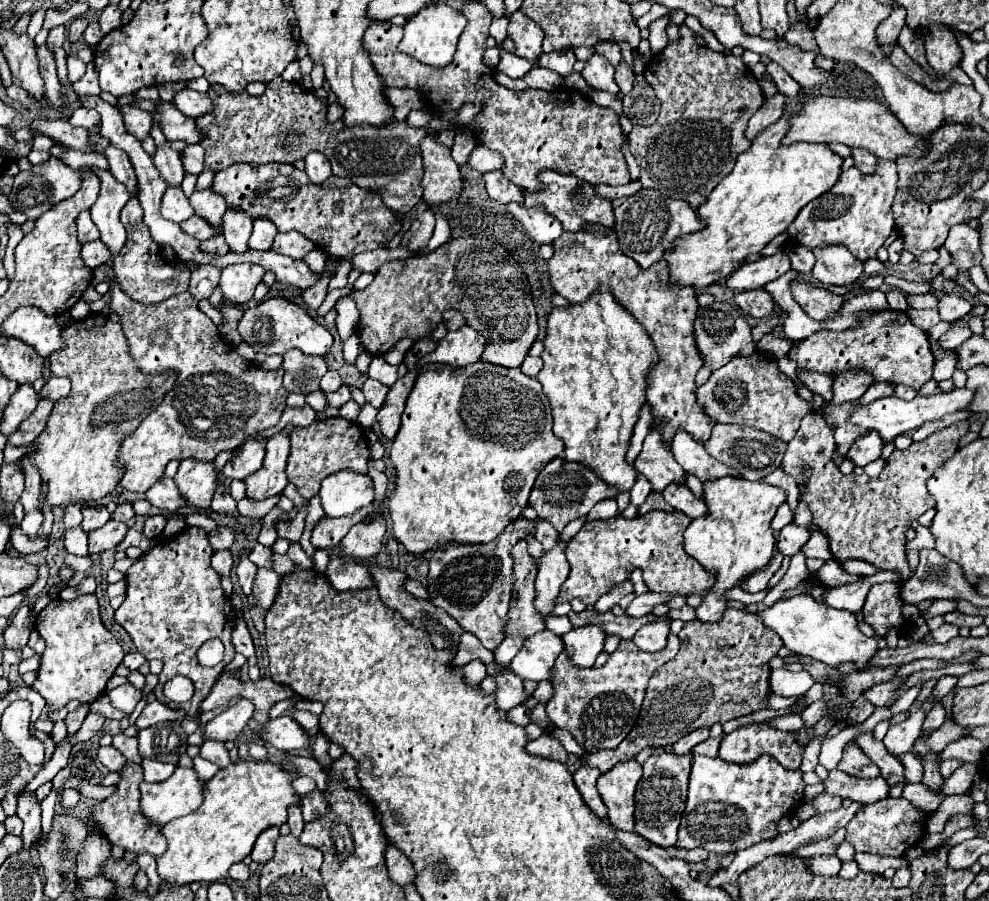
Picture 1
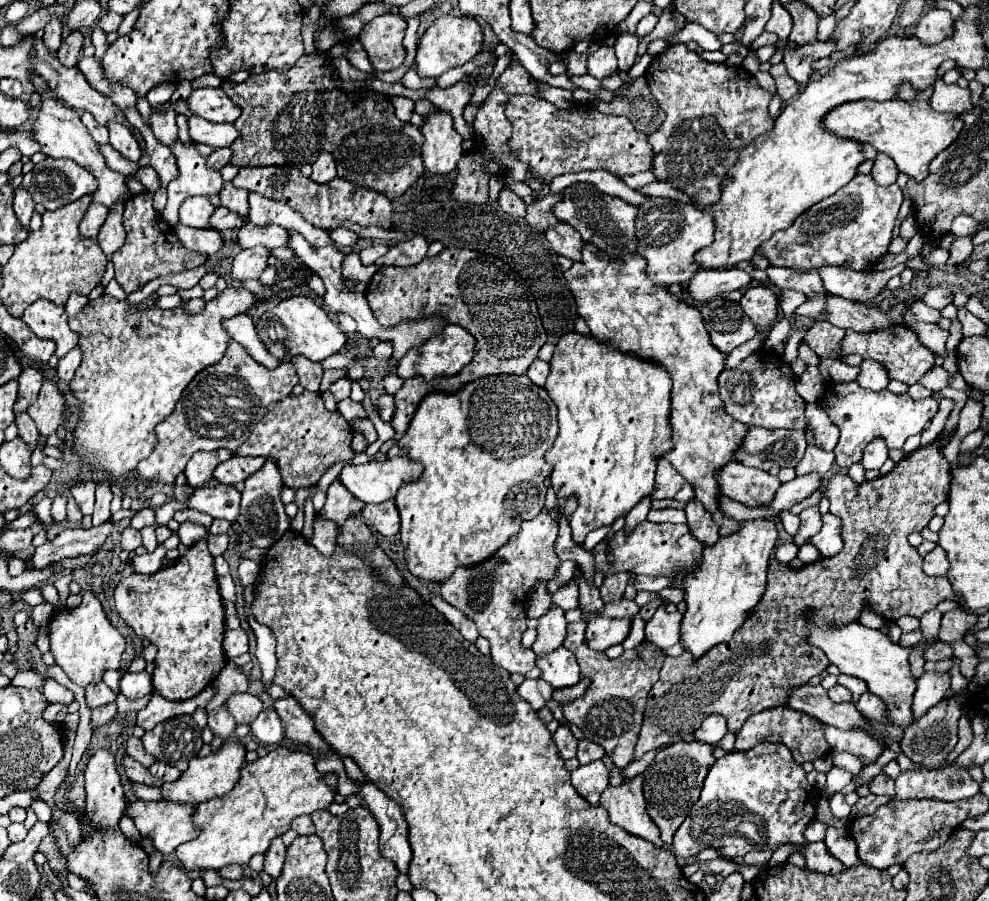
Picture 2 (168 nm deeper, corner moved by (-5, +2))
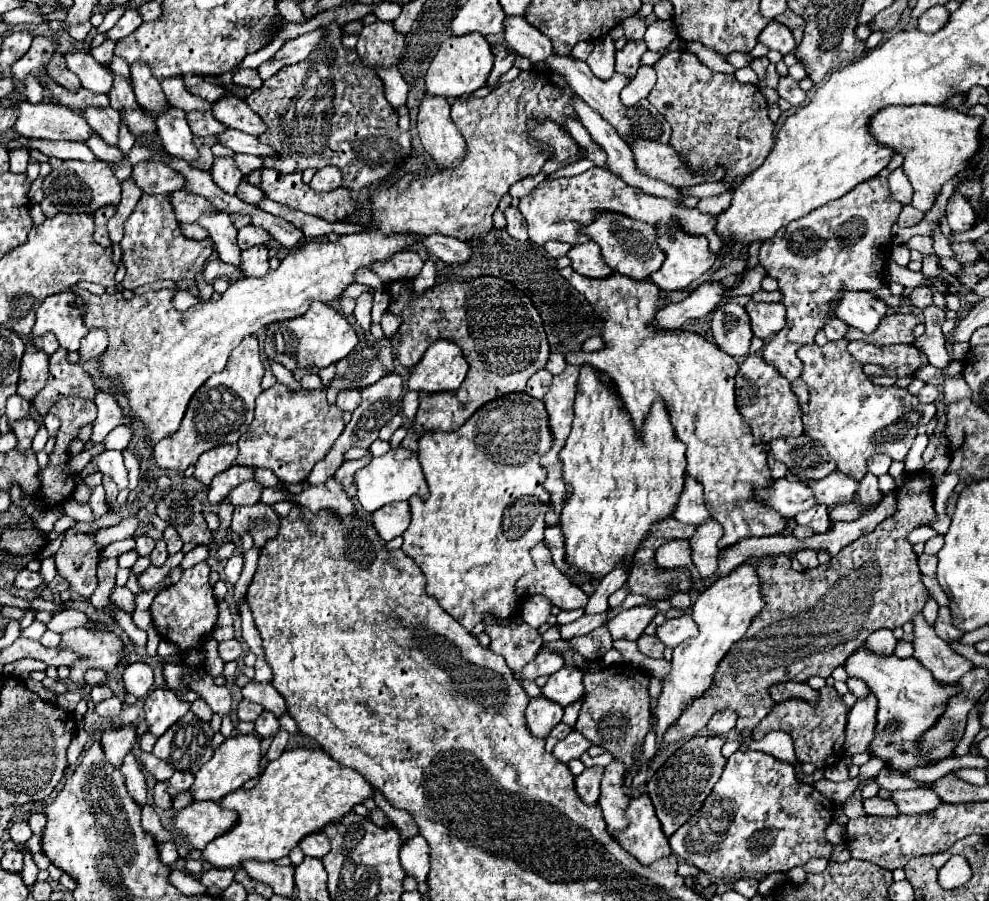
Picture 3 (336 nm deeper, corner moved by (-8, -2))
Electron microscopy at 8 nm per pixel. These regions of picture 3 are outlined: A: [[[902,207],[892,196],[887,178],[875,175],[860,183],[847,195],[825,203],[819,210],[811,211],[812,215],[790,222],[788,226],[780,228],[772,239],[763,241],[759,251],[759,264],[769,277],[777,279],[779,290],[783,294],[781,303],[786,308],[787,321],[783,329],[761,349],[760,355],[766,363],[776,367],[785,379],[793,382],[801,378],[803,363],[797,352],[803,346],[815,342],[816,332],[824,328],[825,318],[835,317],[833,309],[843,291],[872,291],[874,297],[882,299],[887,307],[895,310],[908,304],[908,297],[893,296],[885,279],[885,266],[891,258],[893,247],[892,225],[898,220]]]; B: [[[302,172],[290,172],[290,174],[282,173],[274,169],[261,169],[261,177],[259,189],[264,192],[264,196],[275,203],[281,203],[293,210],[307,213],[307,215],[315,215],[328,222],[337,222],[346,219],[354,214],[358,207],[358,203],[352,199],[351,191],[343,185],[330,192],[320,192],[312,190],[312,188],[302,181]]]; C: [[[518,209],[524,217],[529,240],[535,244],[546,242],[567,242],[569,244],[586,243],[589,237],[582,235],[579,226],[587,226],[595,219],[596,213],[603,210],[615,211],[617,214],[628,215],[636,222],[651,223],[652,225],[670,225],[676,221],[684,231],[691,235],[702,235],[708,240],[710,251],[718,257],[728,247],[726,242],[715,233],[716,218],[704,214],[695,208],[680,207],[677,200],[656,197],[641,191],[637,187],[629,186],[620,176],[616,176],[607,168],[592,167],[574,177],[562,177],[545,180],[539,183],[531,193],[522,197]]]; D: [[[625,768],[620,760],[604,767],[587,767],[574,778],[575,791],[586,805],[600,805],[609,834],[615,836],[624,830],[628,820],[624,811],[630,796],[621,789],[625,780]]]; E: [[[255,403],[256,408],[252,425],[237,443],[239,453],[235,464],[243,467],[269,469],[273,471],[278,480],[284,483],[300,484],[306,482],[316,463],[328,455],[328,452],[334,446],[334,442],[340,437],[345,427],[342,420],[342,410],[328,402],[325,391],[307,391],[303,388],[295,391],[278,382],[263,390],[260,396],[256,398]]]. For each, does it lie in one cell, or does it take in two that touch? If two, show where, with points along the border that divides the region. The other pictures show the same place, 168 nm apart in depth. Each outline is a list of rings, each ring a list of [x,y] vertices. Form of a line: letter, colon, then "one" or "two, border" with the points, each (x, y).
A: one
B: one
C: one
D: two, border (605, 768), (600, 779), (600, 793), (597, 803)
E: one

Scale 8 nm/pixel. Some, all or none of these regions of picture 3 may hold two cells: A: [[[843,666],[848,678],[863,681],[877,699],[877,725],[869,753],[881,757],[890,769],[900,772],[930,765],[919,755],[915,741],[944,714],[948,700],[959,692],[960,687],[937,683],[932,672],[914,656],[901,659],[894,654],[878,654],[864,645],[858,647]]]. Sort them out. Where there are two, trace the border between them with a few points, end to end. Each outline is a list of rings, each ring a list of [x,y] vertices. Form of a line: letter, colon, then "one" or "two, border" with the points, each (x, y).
A: one

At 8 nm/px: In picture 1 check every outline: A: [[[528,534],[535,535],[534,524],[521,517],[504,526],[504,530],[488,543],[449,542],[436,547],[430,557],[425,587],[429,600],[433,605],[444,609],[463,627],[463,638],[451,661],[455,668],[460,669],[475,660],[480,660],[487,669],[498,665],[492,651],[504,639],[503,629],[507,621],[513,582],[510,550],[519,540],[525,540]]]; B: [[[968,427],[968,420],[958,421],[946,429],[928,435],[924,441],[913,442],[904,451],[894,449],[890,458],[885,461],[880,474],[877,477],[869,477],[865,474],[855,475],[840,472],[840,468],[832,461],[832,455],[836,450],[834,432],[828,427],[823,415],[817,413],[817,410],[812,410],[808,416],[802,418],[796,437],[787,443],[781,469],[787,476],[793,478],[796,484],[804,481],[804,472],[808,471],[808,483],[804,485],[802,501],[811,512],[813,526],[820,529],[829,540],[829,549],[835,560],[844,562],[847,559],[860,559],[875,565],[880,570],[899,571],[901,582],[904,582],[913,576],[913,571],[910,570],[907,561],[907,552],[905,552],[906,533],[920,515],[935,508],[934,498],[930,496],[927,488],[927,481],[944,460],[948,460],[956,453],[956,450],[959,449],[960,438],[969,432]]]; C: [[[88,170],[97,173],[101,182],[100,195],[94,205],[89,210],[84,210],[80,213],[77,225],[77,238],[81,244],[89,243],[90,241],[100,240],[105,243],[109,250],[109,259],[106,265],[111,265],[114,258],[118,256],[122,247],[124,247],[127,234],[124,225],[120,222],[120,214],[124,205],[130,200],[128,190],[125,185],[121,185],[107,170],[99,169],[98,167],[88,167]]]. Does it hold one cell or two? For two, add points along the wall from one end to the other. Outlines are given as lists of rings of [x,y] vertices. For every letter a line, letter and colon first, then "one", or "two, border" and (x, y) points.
A: two, border (463, 630), (469, 631), (484, 647), (491, 651)
B: one
C: two, border (89, 210), (91, 220), (100, 235), (99, 239)

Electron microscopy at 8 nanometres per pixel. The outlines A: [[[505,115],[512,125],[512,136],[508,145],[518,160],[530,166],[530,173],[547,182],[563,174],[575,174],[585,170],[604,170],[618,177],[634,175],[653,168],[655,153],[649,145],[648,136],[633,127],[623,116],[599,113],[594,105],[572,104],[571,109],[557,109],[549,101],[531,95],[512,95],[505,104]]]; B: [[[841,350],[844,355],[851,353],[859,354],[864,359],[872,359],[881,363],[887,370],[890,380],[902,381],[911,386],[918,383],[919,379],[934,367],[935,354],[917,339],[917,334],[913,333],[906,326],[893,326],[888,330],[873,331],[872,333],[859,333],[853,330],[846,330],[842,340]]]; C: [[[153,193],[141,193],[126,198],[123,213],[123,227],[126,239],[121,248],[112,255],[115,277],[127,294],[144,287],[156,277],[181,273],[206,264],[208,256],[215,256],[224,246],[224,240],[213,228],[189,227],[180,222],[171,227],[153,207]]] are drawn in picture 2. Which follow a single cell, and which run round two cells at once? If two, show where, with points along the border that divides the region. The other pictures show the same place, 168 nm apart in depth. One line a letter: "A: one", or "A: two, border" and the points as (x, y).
A: one
B: one
C: two, border (174, 228), (176, 236), (184, 246), (190, 250), (197, 250), (208, 255)

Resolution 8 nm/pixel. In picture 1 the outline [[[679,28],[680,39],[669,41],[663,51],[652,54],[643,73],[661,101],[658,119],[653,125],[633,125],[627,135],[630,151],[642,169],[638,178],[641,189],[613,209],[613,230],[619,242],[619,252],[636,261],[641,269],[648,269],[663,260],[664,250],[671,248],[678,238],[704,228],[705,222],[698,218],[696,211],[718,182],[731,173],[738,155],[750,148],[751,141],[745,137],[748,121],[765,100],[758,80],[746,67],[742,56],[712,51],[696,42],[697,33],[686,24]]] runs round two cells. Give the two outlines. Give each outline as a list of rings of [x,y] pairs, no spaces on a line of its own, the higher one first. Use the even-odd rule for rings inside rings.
[[[686,24],[679,28],[680,39],[669,41],[663,51],[652,54],[643,73],[661,101],[658,119],[653,125],[633,125],[627,140],[642,169],[638,178],[641,188],[654,189],[670,199],[686,201],[697,211],[718,182],[731,173],[738,155],[750,148],[751,141],[745,137],[745,131],[748,121],[762,107],[765,98],[758,80],[746,67],[742,56],[712,51],[696,42],[697,33]]]
[[[641,188],[627,198],[613,209],[613,230],[619,242],[619,252],[636,261],[641,269],[648,269],[658,260],[663,260],[664,250],[671,248],[675,240],[697,233],[705,226],[705,222],[698,218],[696,210],[686,201],[662,196],[654,189]]]

